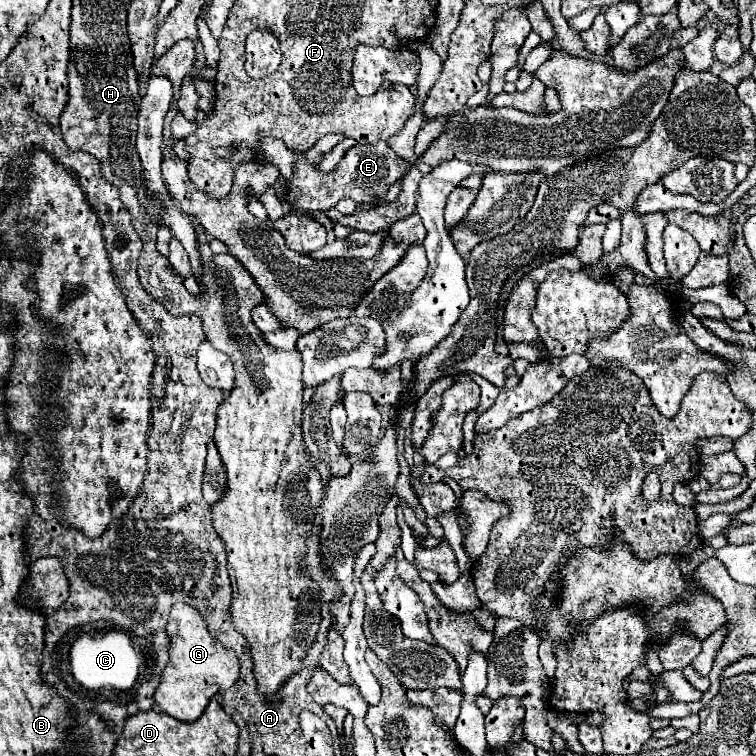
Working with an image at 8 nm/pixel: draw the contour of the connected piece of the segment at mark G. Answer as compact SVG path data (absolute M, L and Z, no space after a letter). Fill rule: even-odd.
M179 602L173 606L167 632L171 638L171 650L169 650L171 660L163 670L161 684L155 692L155 704L161 712L169 714L171 718L191 722L189 718L199 718L201 710L205 710L205 706L217 692L223 694L237 682L239 662L233 650L225 648L223 644L219 644L219 640L215 640L209 634L207 622L189 604Z

